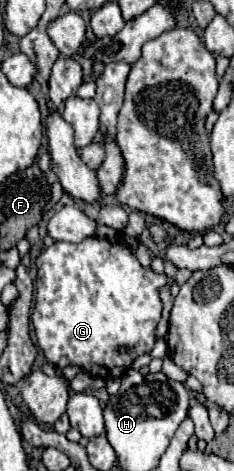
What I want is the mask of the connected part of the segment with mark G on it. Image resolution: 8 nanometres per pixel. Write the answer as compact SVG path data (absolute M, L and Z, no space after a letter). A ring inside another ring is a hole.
M90 236L78 244L72 242L54 242L52 246L46 246L40 256L36 258L36 266L38 266L38 282L36 282L36 298L34 298L34 312L32 312L32 324L34 324L34 332L36 332L36 340L40 350L44 352L44 358L54 364L56 368L66 368L66 366L76 366L84 372L88 372L90 376L100 376L100 378L120 378L134 362L134 358L138 358L140 354L148 354L156 342L154 338L154 330L158 320L162 318L162 300L160 300L160 286L166 284L166 274L156 274L152 268L142 268L142 264L138 262L138 258L134 256L134 252L122 244L120 240L108 240L108 238L98 238L98 236ZM118 346L132 346L132 352L126 354L118 354L116 348Z

